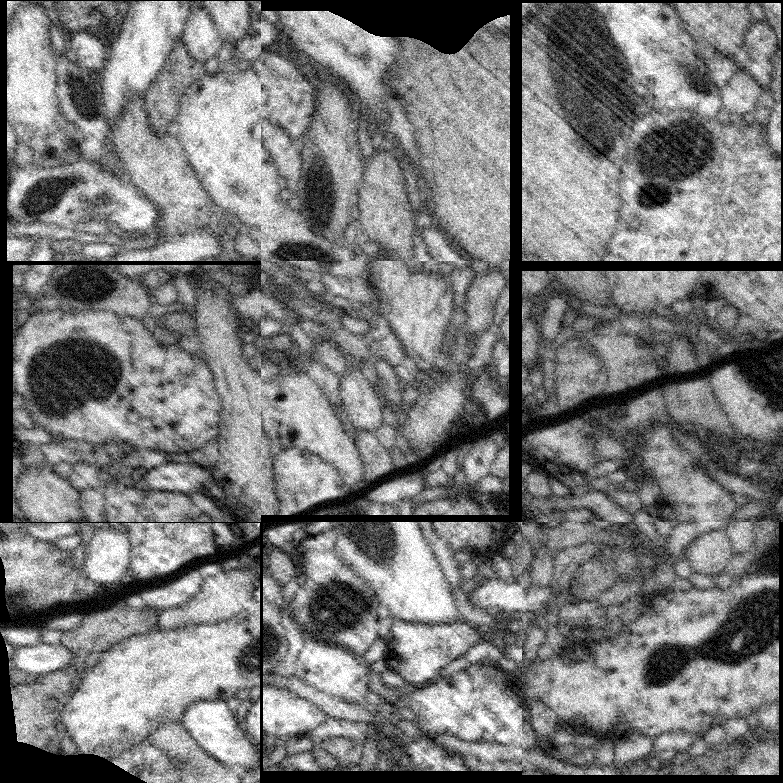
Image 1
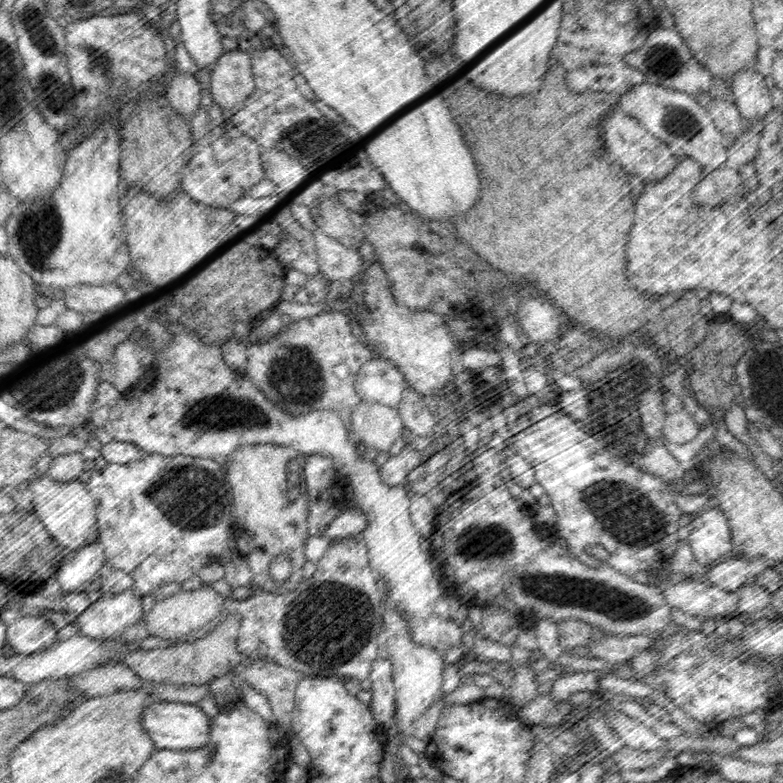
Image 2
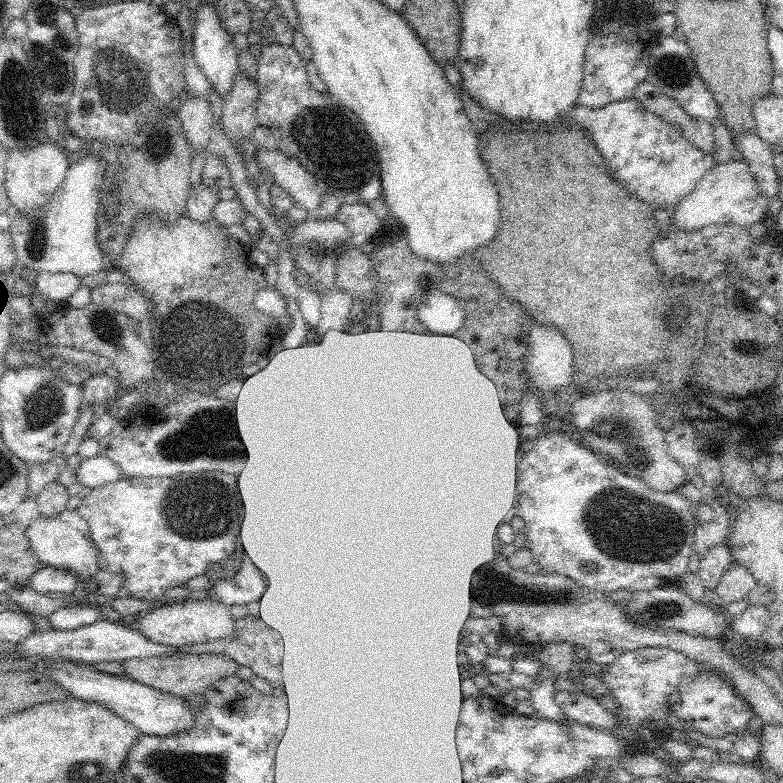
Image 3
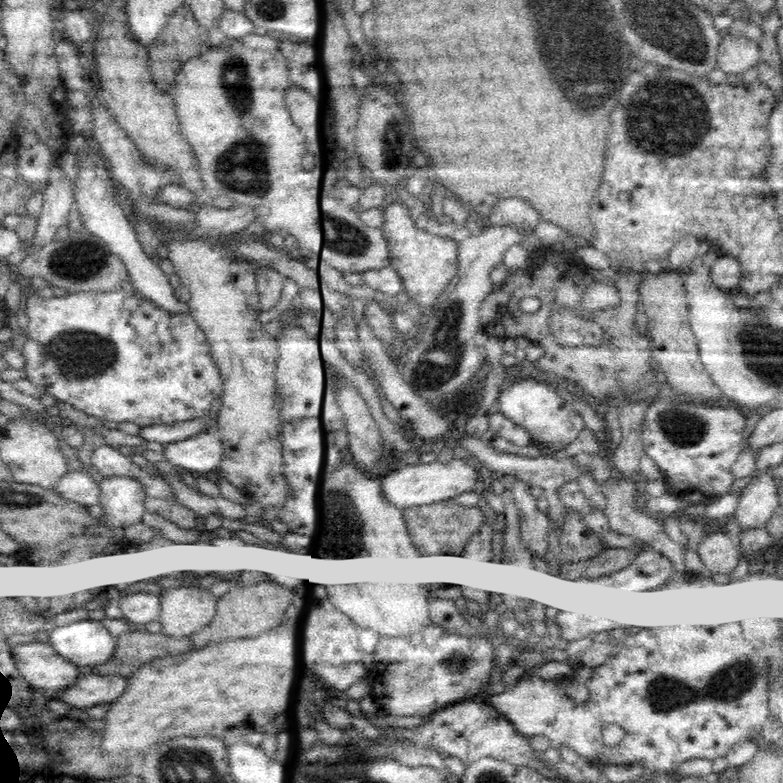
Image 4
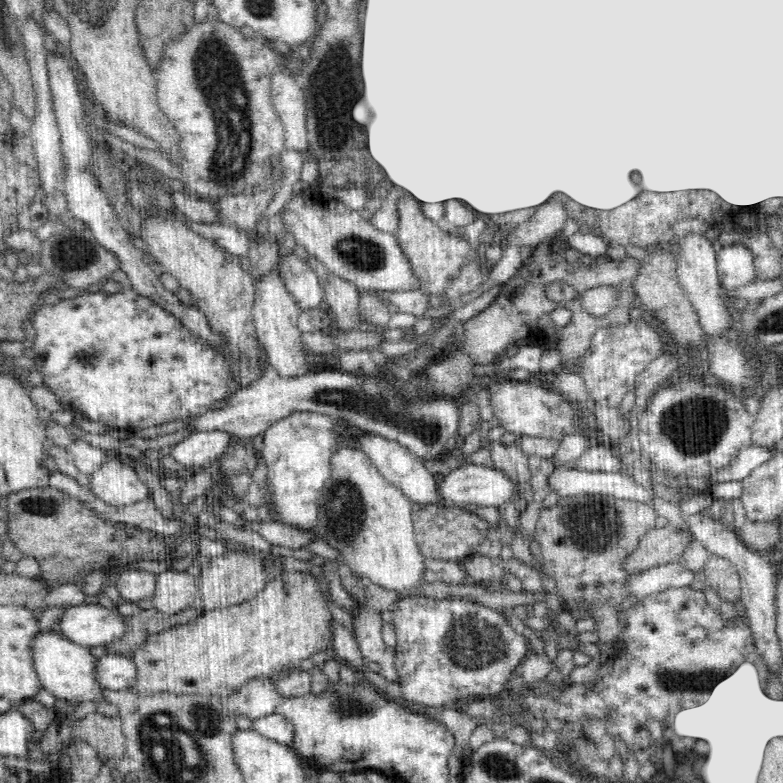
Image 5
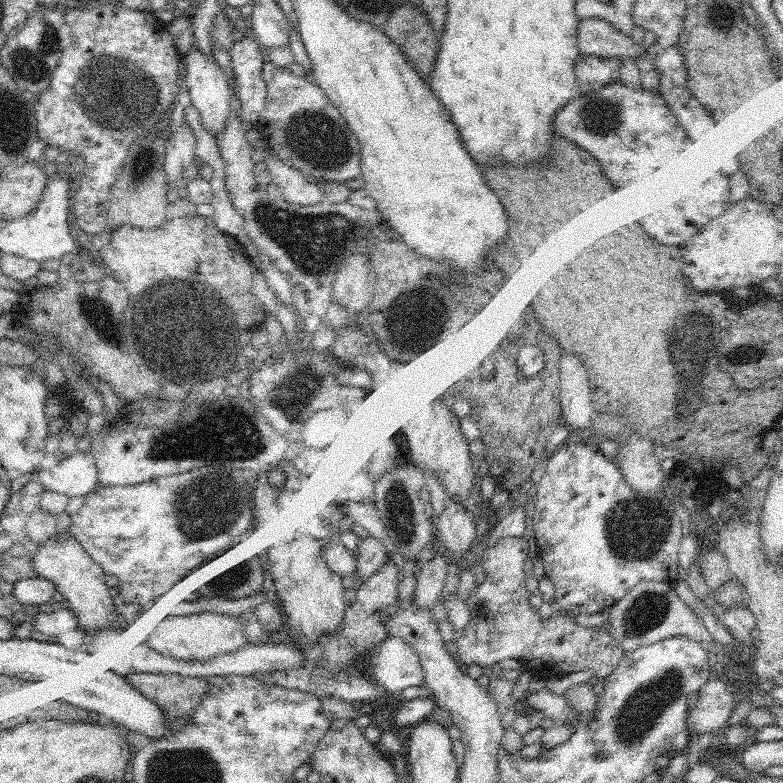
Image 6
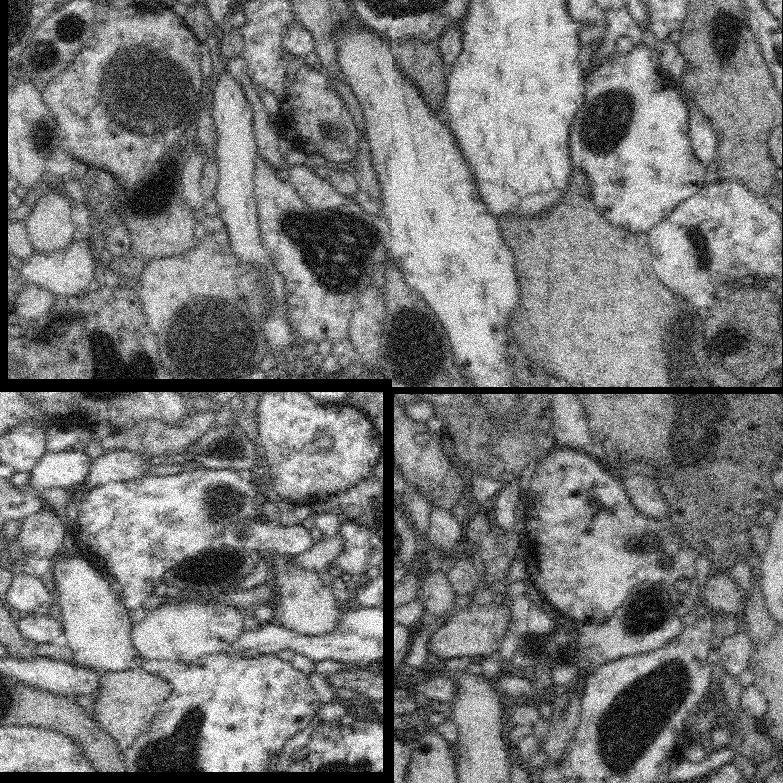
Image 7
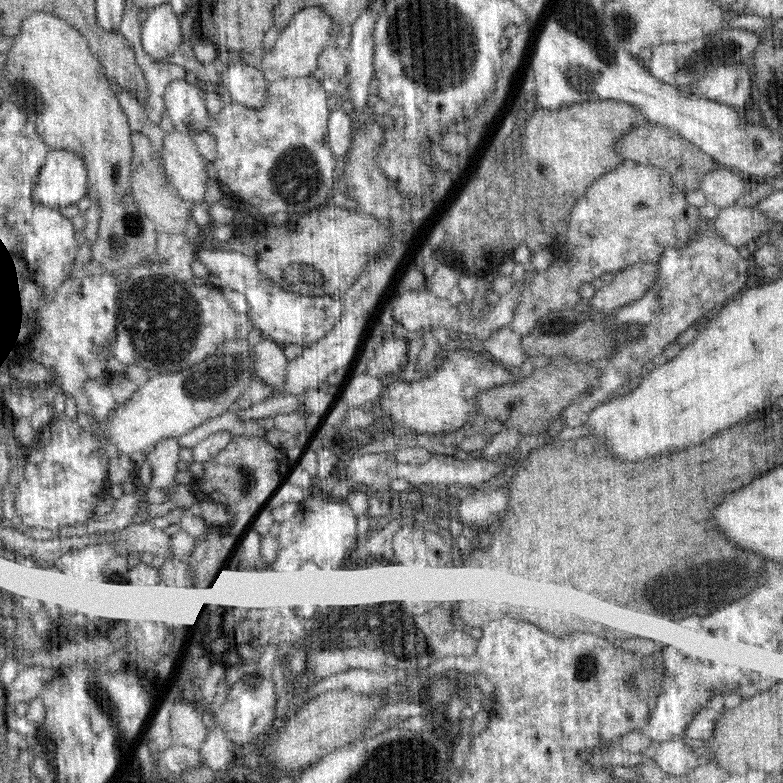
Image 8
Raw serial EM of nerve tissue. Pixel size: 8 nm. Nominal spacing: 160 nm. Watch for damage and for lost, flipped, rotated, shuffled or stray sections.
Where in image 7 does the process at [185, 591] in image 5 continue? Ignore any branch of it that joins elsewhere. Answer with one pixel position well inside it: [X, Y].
[182, 632]

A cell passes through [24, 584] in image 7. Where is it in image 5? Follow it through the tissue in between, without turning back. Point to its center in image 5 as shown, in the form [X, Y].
[117, 483]

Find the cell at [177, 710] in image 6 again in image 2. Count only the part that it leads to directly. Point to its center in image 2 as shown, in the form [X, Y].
[199, 663]

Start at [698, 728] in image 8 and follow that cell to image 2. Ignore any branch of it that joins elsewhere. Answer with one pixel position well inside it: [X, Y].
[664, 59]

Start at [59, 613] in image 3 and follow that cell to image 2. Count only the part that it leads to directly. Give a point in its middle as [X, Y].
[113, 616]

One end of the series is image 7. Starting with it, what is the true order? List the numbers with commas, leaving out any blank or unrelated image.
7, 6, 3, 2, 8, 1, 4, 5

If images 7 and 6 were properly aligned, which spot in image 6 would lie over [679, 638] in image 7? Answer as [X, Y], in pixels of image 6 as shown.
[680, 629]

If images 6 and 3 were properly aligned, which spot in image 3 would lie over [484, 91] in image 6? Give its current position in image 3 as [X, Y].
[505, 104]

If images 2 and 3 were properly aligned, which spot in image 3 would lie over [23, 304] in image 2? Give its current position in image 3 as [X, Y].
[8, 275]

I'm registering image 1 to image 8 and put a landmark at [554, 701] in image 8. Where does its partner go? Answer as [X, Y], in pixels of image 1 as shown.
[697, 232]

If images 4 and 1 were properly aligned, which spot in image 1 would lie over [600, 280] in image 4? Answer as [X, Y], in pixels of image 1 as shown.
[609, 314]

